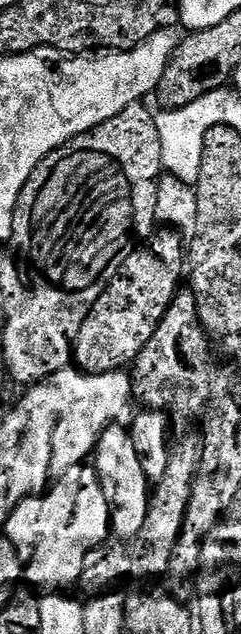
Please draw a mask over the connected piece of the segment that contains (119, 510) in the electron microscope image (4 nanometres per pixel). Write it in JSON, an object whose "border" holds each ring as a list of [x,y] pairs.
{"border":[[[117,427],[106,428],[104,434],[97,439],[95,467],[103,498],[107,498],[112,535],[118,541],[133,542],[148,516],[151,482],[143,474],[143,465],[139,462],[139,454],[135,450],[132,431],[128,427]]]}

